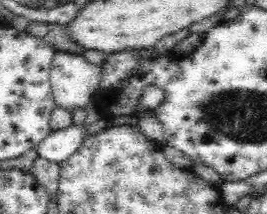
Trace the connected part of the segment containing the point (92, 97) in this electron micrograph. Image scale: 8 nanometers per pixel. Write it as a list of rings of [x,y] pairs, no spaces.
[[[56,51],[53,55],[50,69],[50,87],[52,88],[54,103],[69,111],[84,108],[92,101],[97,101],[96,95],[104,77],[103,66],[99,67],[91,64],[79,54]]]

